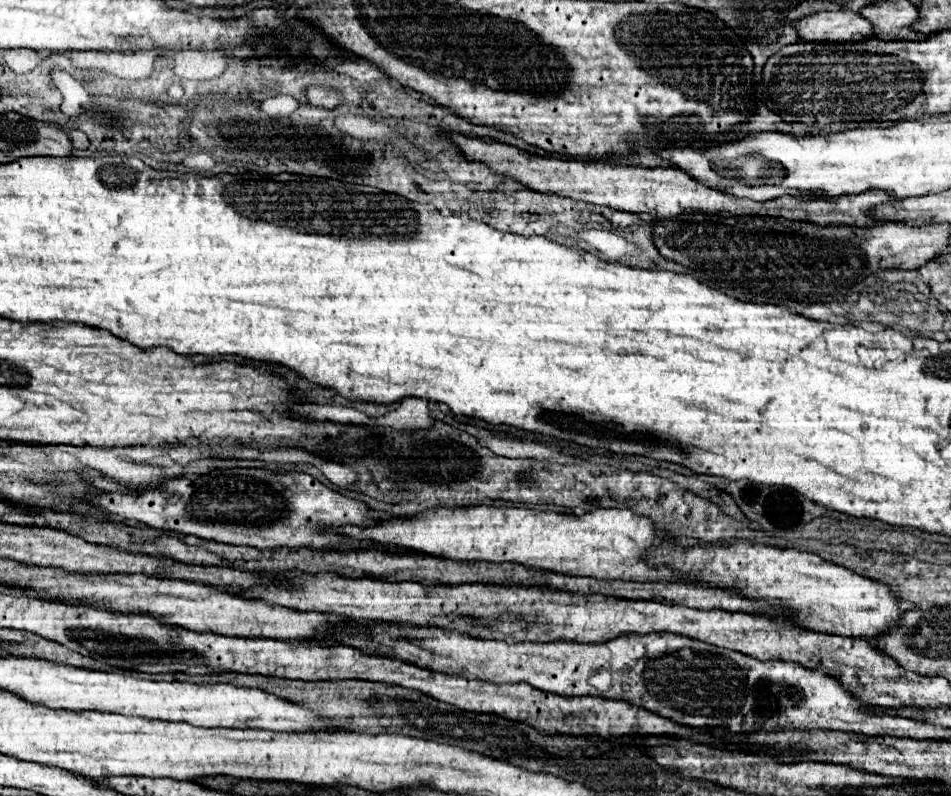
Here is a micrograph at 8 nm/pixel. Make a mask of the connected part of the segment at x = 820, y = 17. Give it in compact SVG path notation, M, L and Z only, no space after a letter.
M818 12L794 20L800 40L806 42L854 42L872 36L872 24L854 12Z

